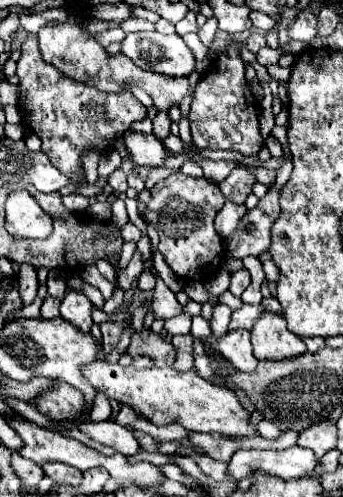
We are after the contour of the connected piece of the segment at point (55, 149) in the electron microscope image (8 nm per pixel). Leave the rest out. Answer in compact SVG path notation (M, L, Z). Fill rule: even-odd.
M26 33L24 37L16 75L20 77L18 105L22 123L42 139L42 151L48 155L52 165L74 183L80 179L80 155L84 149L96 147L102 153L110 151L120 133L124 133L134 121L142 121L148 115L148 109L132 93L104 95L104 91L96 91L96 87L88 87L88 83L76 83L76 79L68 79L56 67L44 63L36 33Z

